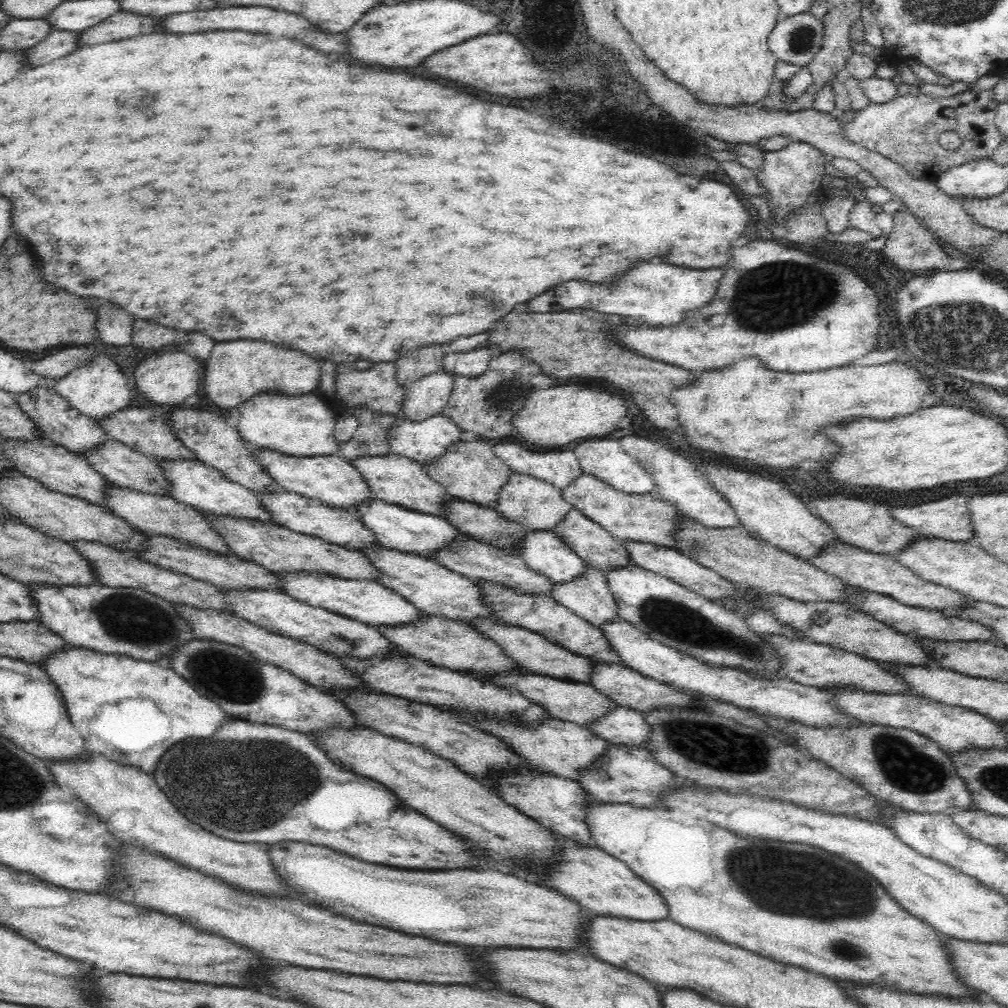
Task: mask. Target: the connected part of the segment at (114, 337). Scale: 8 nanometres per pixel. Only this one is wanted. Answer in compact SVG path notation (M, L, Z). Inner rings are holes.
M106 302L98 312L96 336L100 336L100 340L110 346L126 346L132 342L132 322L134 318L126 310Z

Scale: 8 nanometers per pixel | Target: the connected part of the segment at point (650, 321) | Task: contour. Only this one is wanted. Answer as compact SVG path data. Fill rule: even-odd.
M638 264L634 270L624 274L612 288L594 286L588 282L566 282L542 296L530 300L530 310L537 314L560 314L570 310L590 310L604 315L624 316L636 325L654 328L680 326L688 312L710 306L716 298L719 282L726 274L725 267L717 269L676 268L668 264Z

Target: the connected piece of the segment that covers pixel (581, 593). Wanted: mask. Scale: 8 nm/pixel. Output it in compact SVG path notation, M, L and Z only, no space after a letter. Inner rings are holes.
M587 565L584 573L565 584L552 584L550 596L582 620L597 627L618 619L616 601L608 589L605 572Z

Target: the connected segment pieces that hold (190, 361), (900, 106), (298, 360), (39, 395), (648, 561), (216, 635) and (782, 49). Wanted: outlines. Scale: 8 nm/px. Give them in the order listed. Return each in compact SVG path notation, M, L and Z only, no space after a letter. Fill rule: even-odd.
M166 351L160 355L146 353L133 372L134 388L139 390L138 394L144 396L149 402L176 406L176 404L184 403L188 396L194 396L198 392L200 388L198 369L198 362L184 352Z
M993 88L986 90L972 89L945 98L934 98L919 92L911 92L905 96L898 95L896 100L892 100L888 104L872 103L870 106L866 106L866 108L857 112L854 120L844 124L843 134L854 144L862 145L870 152L880 153L882 156L897 162L914 179L933 182L944 171L960 166L968 160L976 160L976 158L984 158L984 156L991 157L996 149L1006 142L1006 136L1003 136L996 126L997 108L998 103L994 101ZM948 131L955 132L962 140L958 148L944 149L940 145L940 134Z
M232 340L216 344L206 360L204 390L216 406L234 408L265 391L279 391L288 396L302 396L316 391L320 362L298 352L278 348L260 340Z
M43 382L38 386L34 386L32 390L16 394L14 399L18 403L20 411L24 412L28 419L34 423L43 440L63 446L70 452L80 455L82 452L88 452L88 450L96 448L98 444L102 444L108 438L97 426L94 419L72 408L70 403L54 389L50 390L49 382Z
M622 540L621 542L624 548L626 548L626 553L628 553L629 564L645 568L649 572L654 572L659 576L668 578L708 600L714 601L720 600L720 598L728 598L728 596L732 596L734 588L738 587L734 583L722 579L716 572L711 572L710 569L696 563L694 559L674 548L668 548L650 542L634 542L630 540Z
M169 602L172 609L186 621L190 627L190 633L196 639L218 641L219 643L231 644L248 651L260 662L277 665L286 669L294 676L301 678L306 684L321 688L357 688L367 690L366 685L356 677L356 673L344 669L338 659L334 659L329 653L322 653L317 647L311 644L301 643L297 640L280 636L276 632L260 628L250 621L236 616L234 613L219 608L194 608L187 604L175 604Z
M808 12L780 17L767 43L777 61L803 67L821 49L823 40L824 23Z

